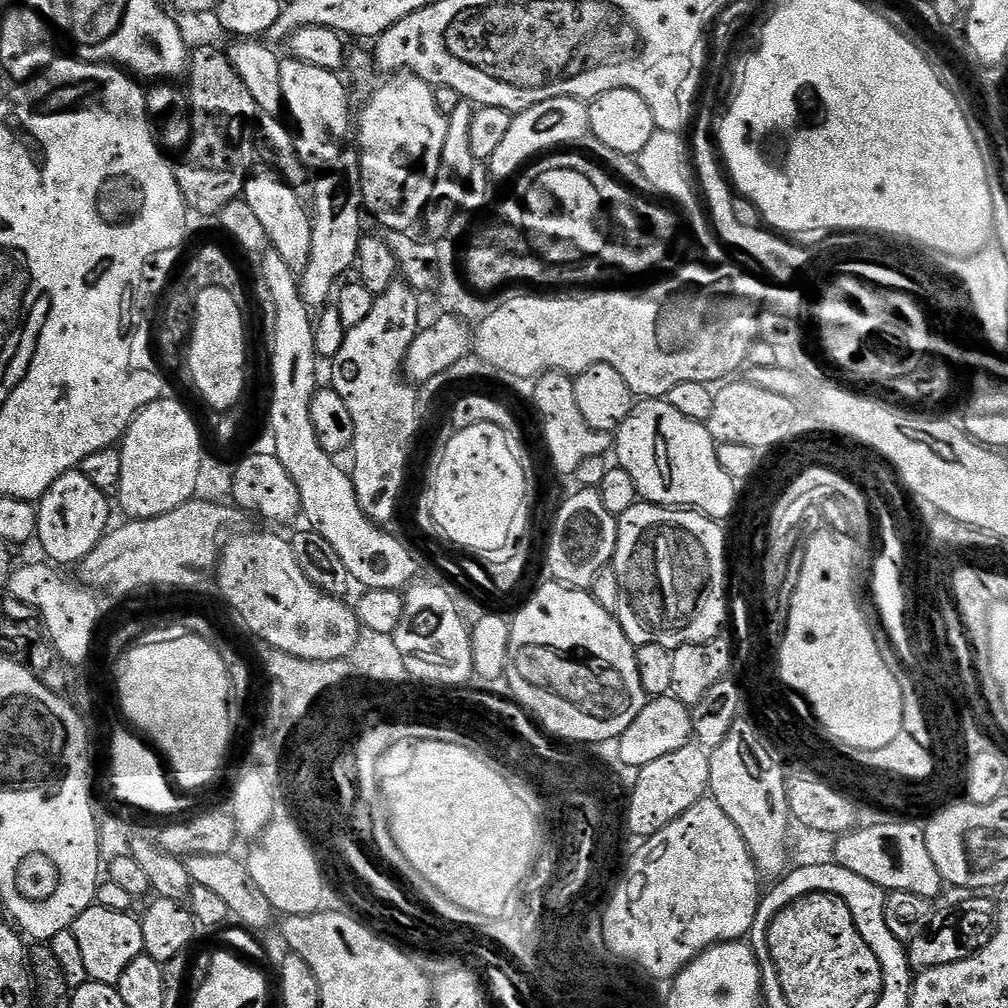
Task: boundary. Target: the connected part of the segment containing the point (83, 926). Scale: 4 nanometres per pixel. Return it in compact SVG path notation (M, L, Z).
M99 906L87 908L77 918L70 931L78 938L82 958L86 962L89 981L115 985L122 978L122 970L144 952L144 939L140 920L132 912L106 910Z

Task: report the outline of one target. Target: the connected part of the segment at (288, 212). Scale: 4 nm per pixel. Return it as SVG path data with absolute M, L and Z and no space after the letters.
M271 170L253 171L248 181L244 183L242 198L250 204L255 217L262 222L262 227L268 235L271 248L282 254L286 266L298 274L306 270L306 262L310 262L310 234L312 233L312 218L309 209L302 201L301 193L295 192L280 176Z

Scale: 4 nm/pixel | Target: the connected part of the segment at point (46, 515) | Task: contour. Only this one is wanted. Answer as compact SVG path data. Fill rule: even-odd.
M78 470L62 474L50 490L41 496L36 510L36 535L40 540L49 561L56 566L64 564L79 565L98 546L98 542L109 531L108 524L109 497L90 478Z

